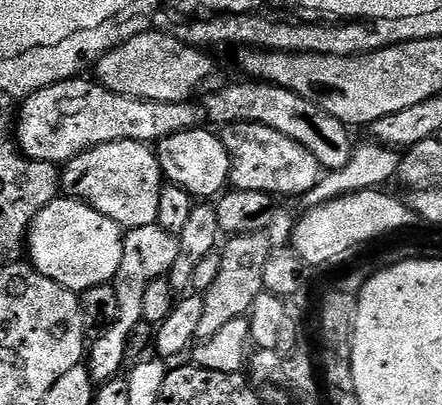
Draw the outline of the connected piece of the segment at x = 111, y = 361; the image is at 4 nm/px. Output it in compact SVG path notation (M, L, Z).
M152 223L142 227L131 227L125 231L123 241L123 261L119 273L112 281L115 293L119 297L120 313L106 331L100 332L92 340L87 351L87 366L94 384L109 383L122 374L121 366L125 363L125 354L129 351L129 338L133 330L143 323L143 293L151 281L168 276L175 257L181 255L181 241L178 236L167 233L160 225Z

